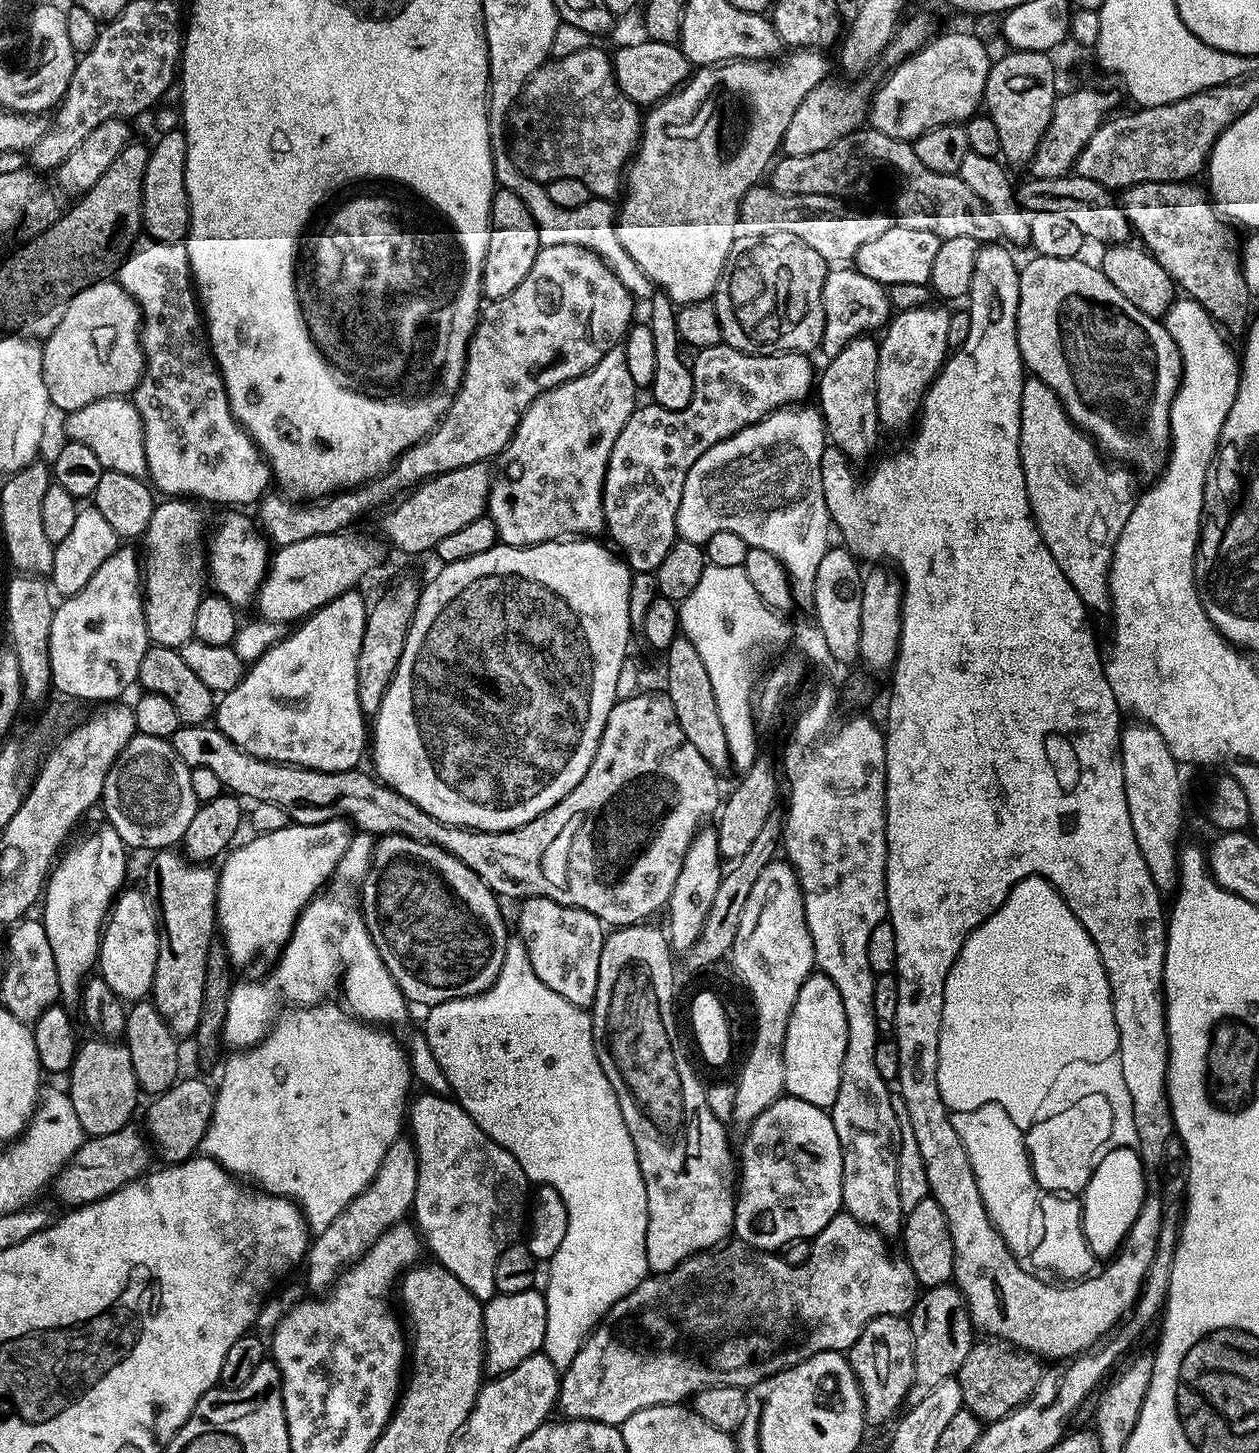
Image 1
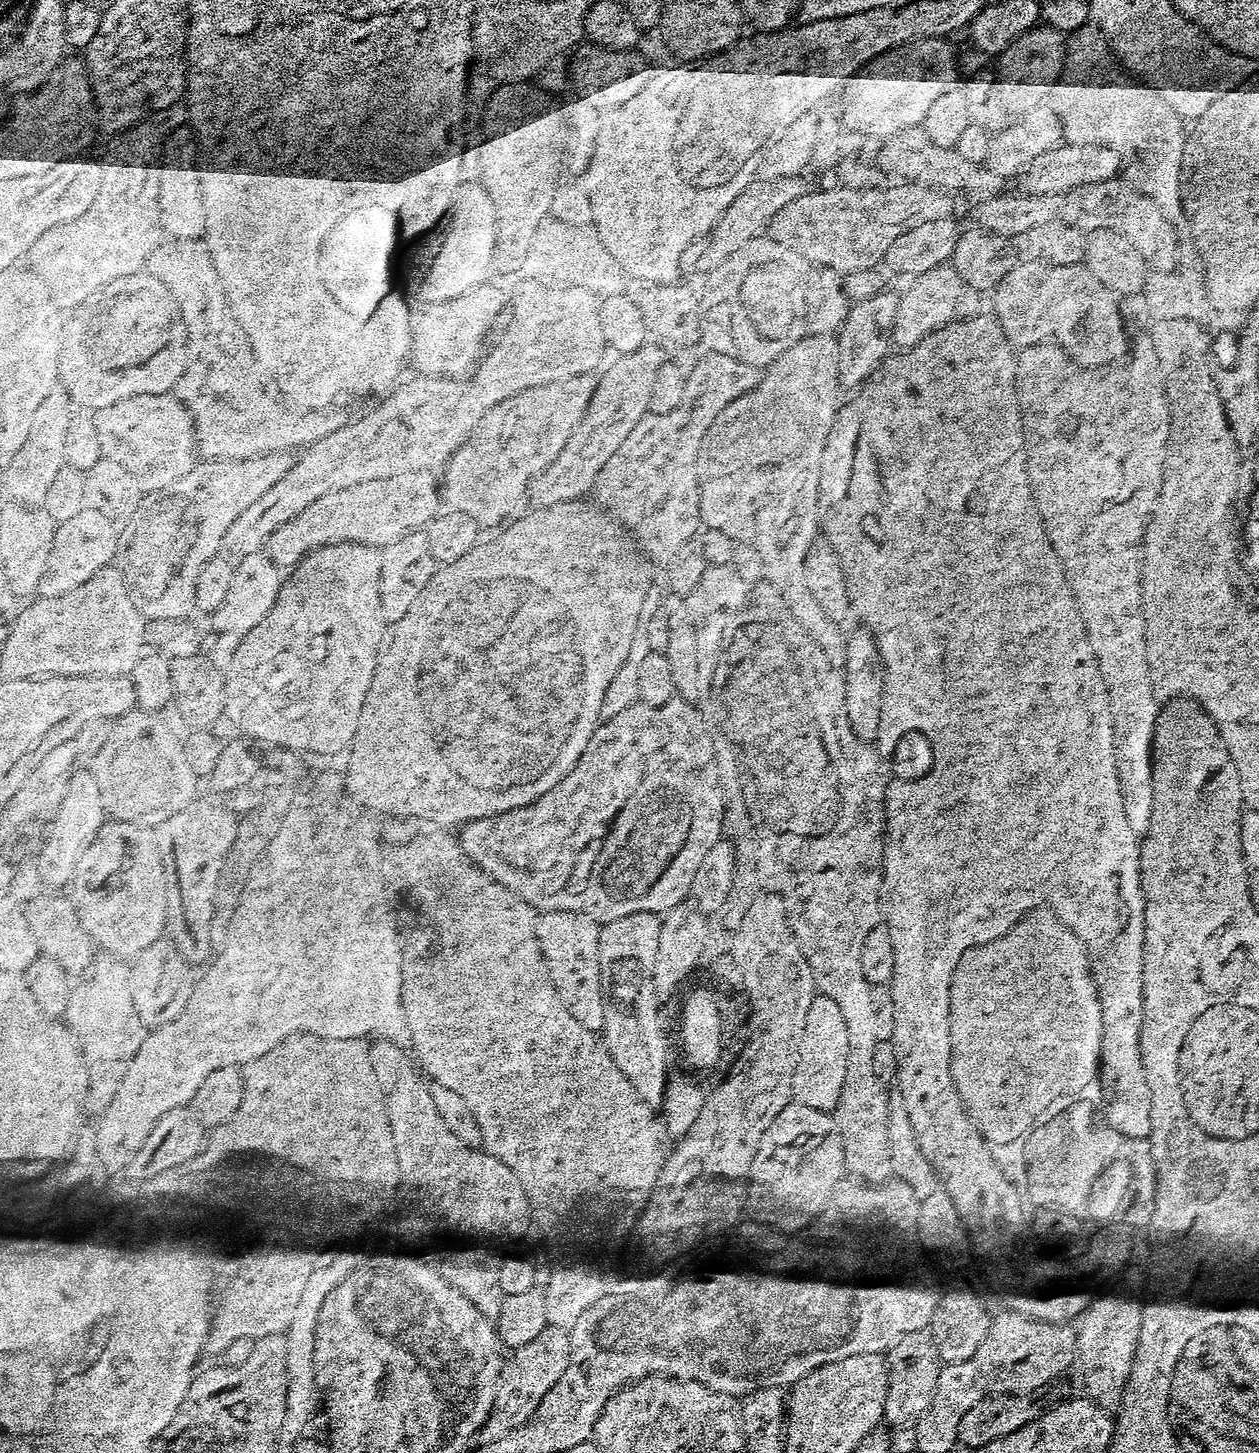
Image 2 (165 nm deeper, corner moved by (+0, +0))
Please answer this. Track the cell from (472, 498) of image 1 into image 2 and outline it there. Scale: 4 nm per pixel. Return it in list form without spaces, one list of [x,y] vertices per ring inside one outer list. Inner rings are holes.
[[[427,472],[402,474],[402,478],[385,478],[383,482],[362,482],[359,486],[336,490],[334,494],[318,498],[318,502],[302,510],[298,518],[292,518],[290,522],[286,522],[286,526],[280,526],[265,542],[262,552],[269,565],[277,564],[278,567],[284,568],[283,570],[291,570],[298,562],[302,562],[304,556],[309,556],[314,550],[332,547],[335,544],[361,544],[367,548],[383,550],[394,542],[427,529],[428,525],[441,515],[440,504],[442,505],[442,492],[438,487],[437,477]]]

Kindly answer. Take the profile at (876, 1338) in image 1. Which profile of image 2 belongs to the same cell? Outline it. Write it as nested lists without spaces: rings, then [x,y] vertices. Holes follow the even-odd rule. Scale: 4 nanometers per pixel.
[[[927,1331],[915,1332],[899,1340],[887,1353],[886,1359],[888,1362],[888,1394],[884,1407],[884,1420],[916,1422],[930,1410],[936,1388],[939,1386],[942,1361],[936,1349],[936,1343]]]

